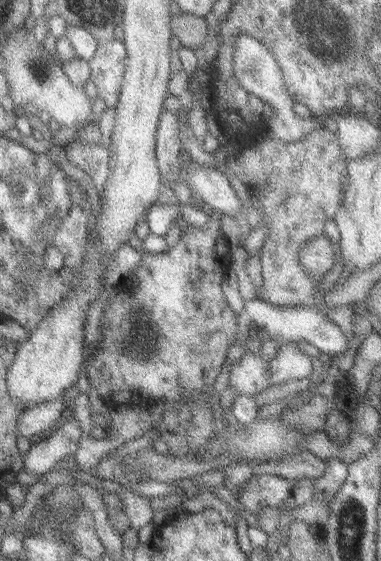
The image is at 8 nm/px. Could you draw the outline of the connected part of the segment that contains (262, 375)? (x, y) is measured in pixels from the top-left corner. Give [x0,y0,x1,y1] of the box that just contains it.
[229,354,269,395]

